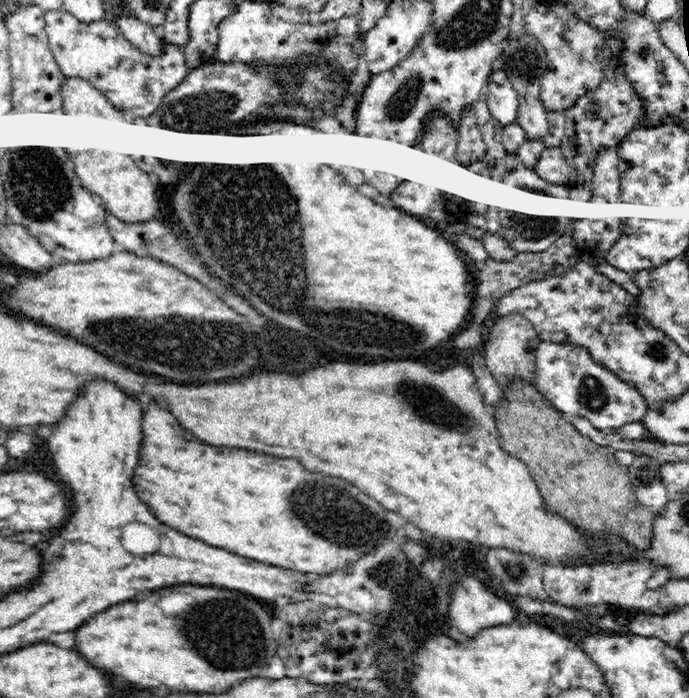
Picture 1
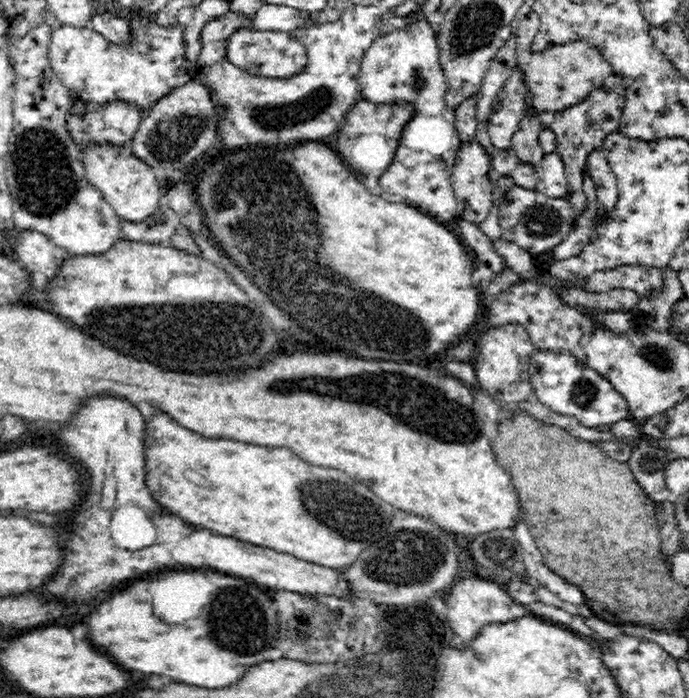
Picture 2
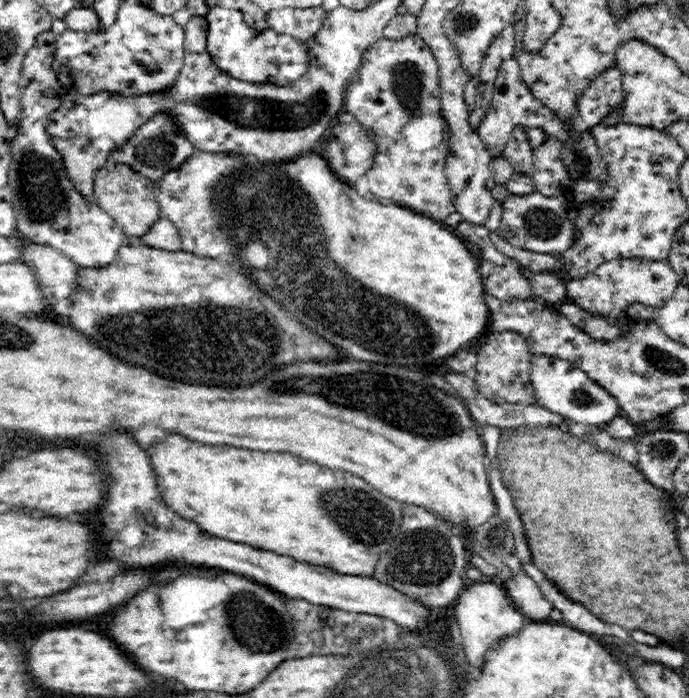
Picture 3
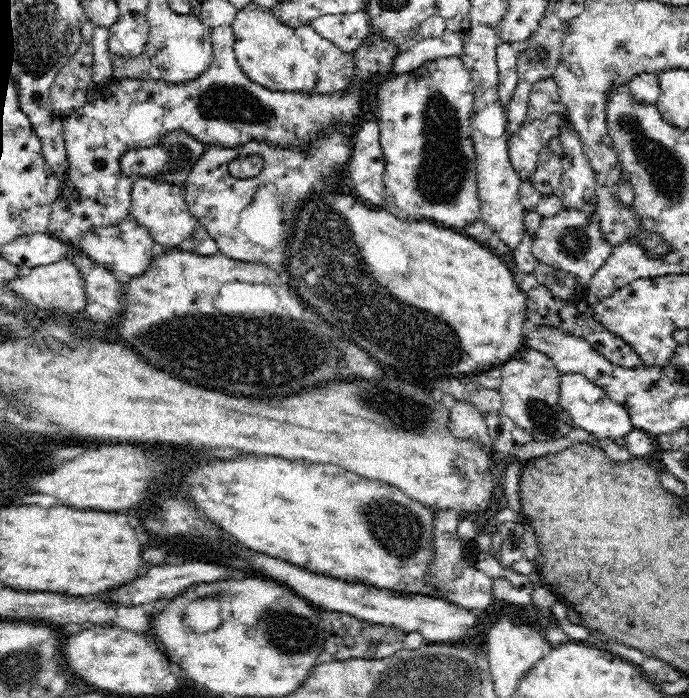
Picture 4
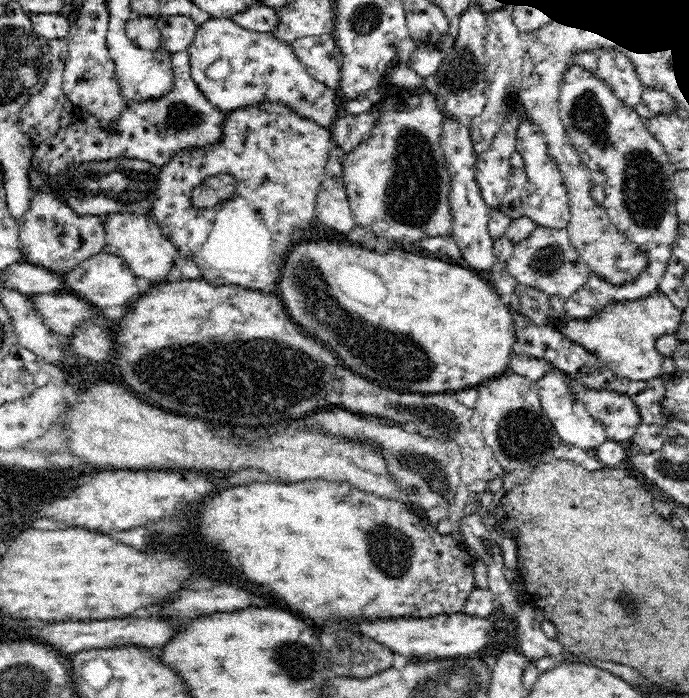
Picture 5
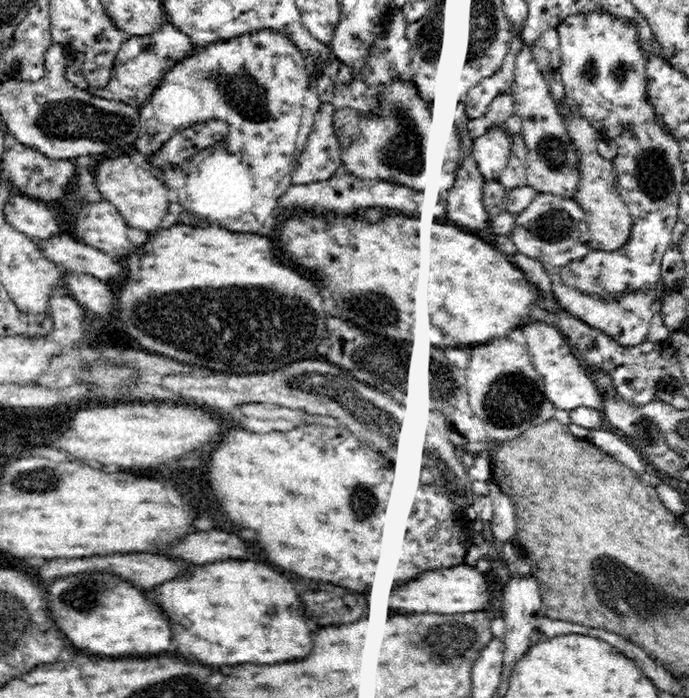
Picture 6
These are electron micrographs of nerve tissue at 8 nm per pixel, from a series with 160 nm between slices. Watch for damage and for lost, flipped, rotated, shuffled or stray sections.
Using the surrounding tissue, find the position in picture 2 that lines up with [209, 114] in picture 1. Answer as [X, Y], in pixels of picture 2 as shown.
[209, 123]

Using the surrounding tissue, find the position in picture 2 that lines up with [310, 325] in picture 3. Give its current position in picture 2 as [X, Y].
[308, 324]

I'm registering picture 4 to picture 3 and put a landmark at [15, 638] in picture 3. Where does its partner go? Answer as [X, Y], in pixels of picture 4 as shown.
[36, 636]

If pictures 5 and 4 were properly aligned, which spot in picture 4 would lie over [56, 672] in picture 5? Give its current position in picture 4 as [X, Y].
[67, 643]

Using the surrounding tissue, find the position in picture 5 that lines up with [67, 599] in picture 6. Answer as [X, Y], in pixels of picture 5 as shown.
[100, 662]

